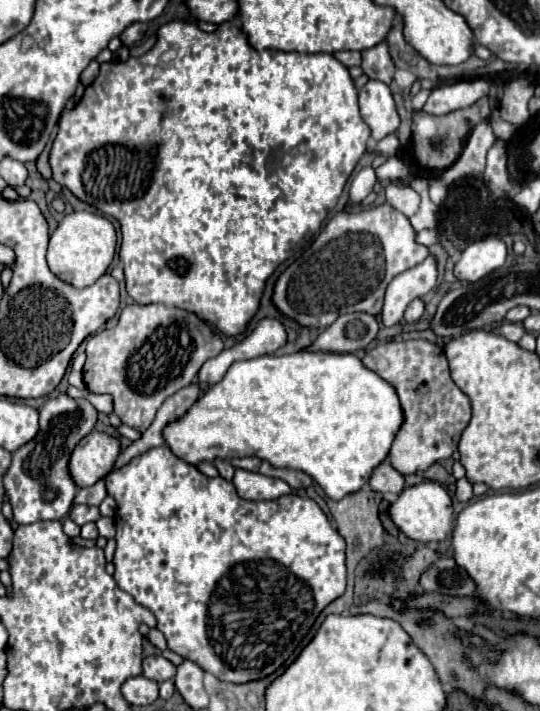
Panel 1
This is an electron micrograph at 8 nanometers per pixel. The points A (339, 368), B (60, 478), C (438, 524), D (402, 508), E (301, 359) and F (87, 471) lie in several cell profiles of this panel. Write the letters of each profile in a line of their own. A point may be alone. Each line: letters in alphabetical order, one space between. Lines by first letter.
A E
B
C D
F

